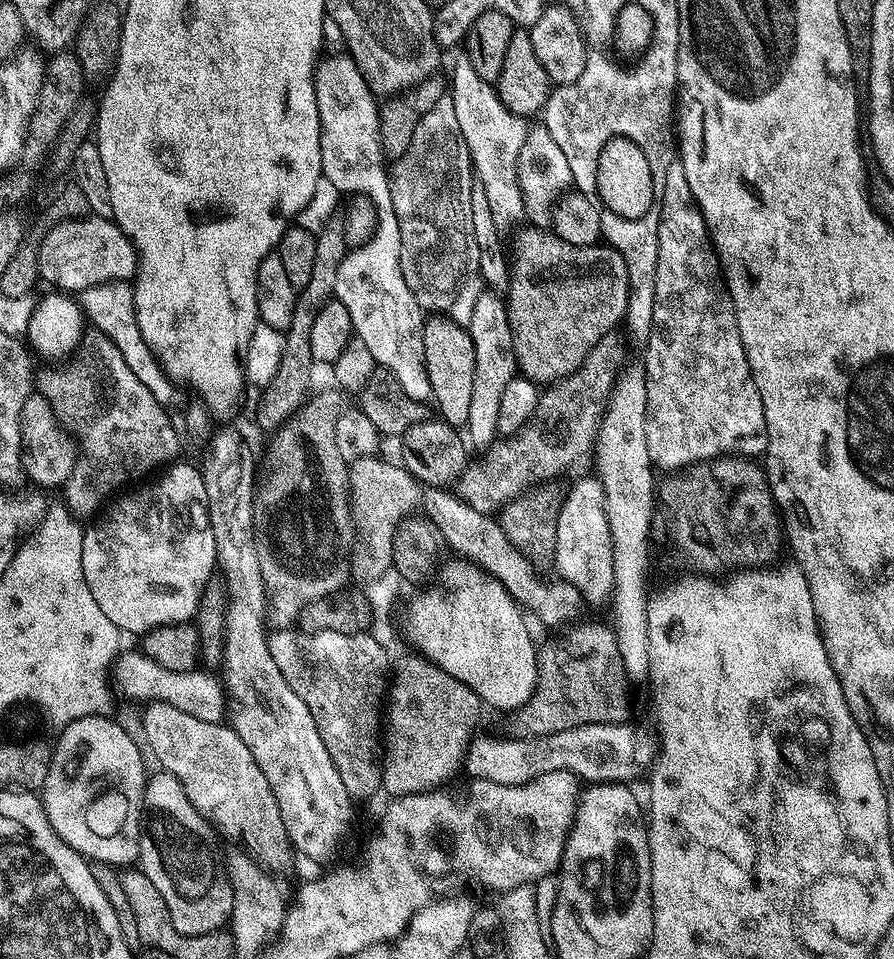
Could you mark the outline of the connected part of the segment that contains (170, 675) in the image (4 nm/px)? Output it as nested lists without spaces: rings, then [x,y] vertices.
[[[124,650],[117,656],[114,665],[114,684],[119,691],[121,688],[132,700],[178,706],[178,710],[183,710],[193,718],[202,718],[202,722],[219,724],[226,716],[226,693],[219,675],[208,670],[191,672],[166,670],[166,666],[158,666],[154,658],[145,656],[139,650],[133,650],[133,652]]]

